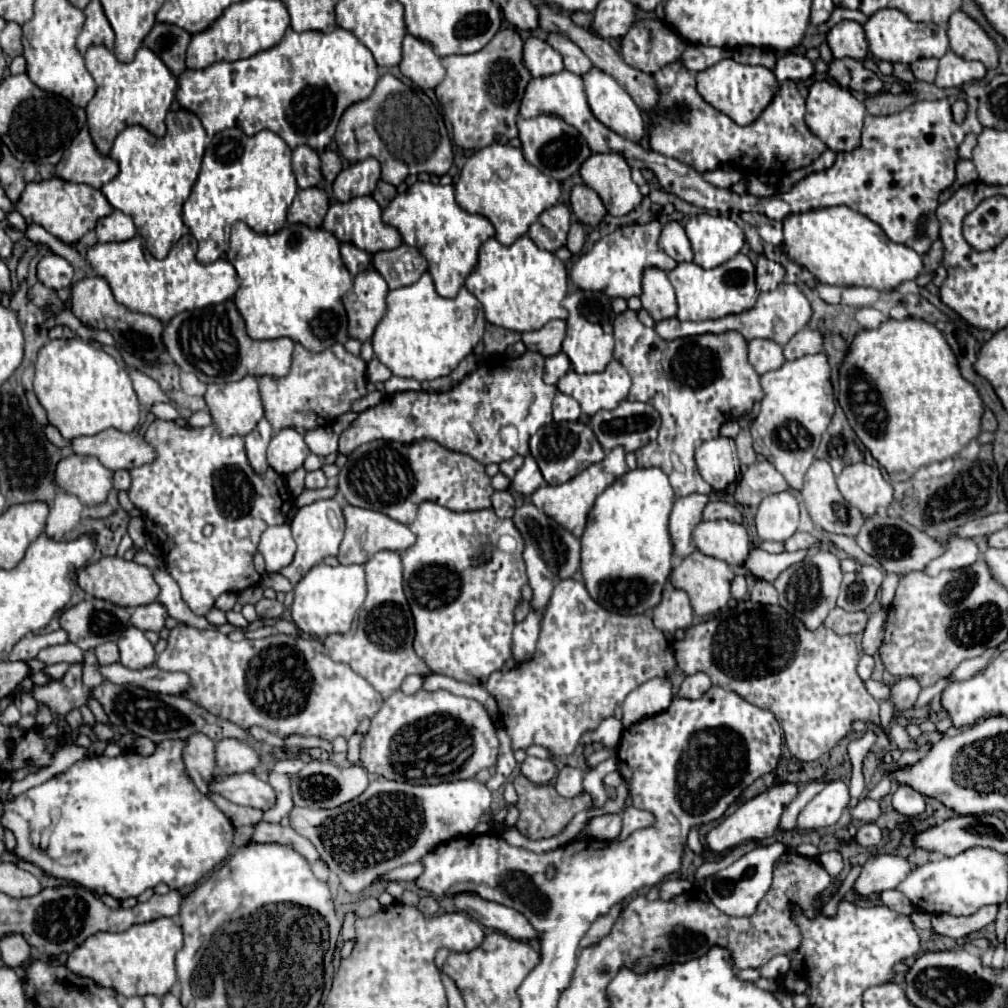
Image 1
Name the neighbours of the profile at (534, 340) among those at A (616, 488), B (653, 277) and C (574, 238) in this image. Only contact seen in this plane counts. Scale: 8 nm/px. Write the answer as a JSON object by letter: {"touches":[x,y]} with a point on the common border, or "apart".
{"A":"apart","B":"apart","C":"apart"}

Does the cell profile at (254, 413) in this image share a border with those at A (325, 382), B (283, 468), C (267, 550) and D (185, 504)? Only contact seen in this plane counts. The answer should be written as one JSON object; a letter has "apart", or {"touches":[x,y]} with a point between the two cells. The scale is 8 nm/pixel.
{"A":{"touches":[259,397]},"B":"apart","C":"apart","D":{"touches":[225,437]}}

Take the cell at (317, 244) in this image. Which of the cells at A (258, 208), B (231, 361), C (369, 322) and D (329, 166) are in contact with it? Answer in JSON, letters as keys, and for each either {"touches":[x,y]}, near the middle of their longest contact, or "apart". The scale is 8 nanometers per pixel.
{"A":{"touches":[250,229]},"B":{"touches":[259,339]},"C":{"touches":[344,307]},"D":"apart"}

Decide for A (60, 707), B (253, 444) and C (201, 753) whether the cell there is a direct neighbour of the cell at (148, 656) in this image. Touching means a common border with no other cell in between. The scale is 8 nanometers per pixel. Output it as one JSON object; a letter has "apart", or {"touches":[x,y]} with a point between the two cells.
{"A":"apart","B":"apart","C":"apart"}

